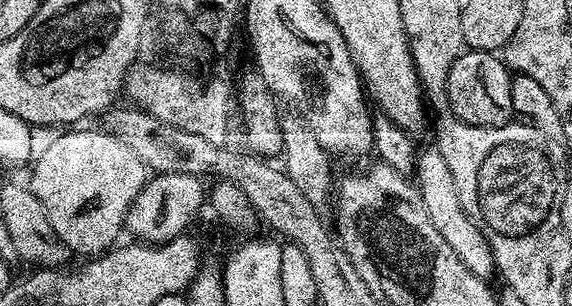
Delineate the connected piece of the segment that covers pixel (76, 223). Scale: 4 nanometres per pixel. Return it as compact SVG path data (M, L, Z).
M65 130L60 133L52 147L35 160L33 177L28 177L27 183L39 198L39 202L43 202L58 241L70 253L77 255L78 252L85 256L81 258L93 258L110 251L118 243L117 235L125 228L125 216L129 213L129 207L145 185L147 169L121 137L104 130L77 131L81 130Z

